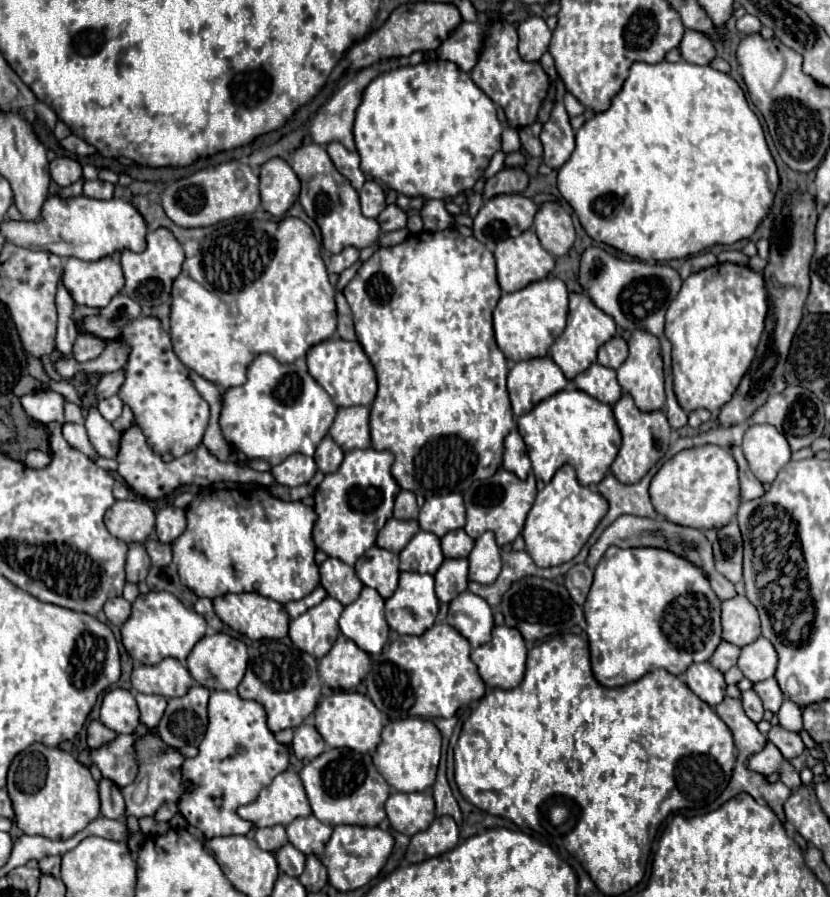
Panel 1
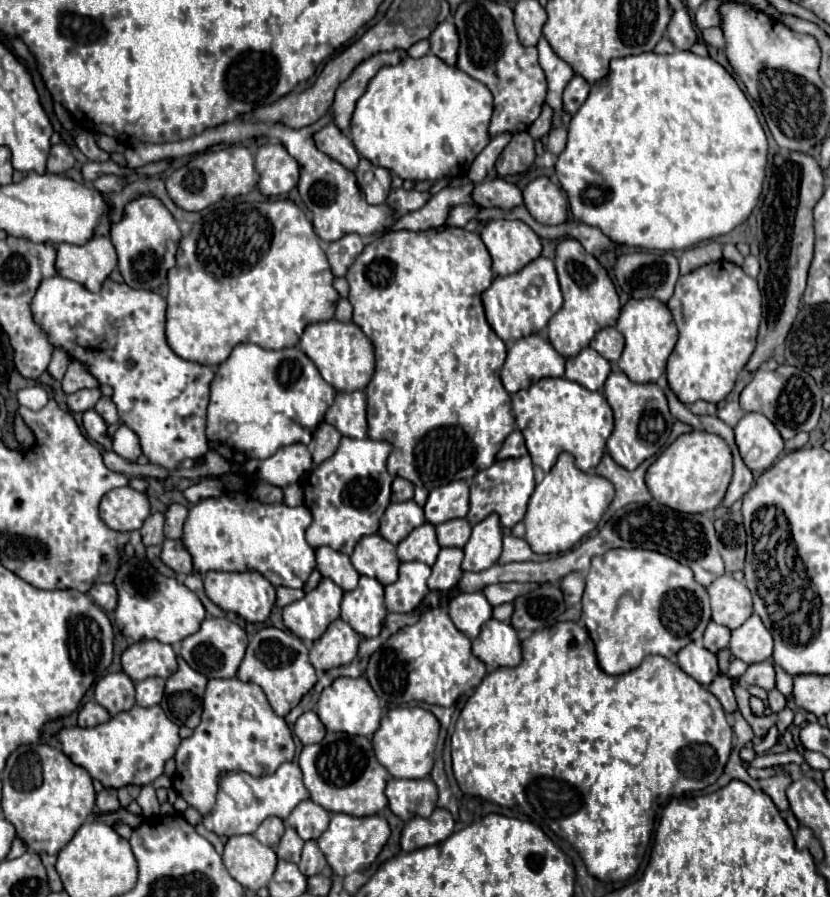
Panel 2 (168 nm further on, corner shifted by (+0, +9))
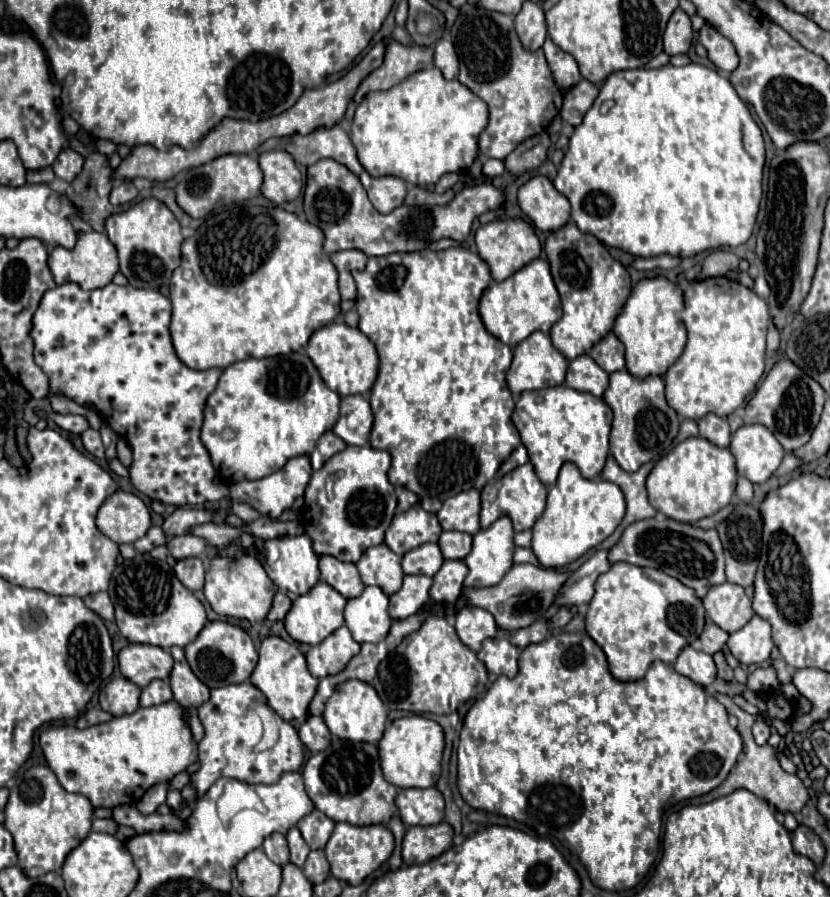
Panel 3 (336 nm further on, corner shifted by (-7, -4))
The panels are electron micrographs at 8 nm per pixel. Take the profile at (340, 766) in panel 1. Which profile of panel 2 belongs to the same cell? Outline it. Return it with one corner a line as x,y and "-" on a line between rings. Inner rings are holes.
326,733
316,745
306,745
298,757
304,773
304,785
310,791
310,799
330,813
346,813
354,817
378,815
388,799
384,795
390,773
378,763
372,751
372,743
366,737
352,737
346,733

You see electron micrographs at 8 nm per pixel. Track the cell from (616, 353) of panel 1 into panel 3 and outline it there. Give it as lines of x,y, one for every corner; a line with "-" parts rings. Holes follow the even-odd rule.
609,332
603,340
599,340
591,348
589,356
609,374
625,368
625,346
613,332

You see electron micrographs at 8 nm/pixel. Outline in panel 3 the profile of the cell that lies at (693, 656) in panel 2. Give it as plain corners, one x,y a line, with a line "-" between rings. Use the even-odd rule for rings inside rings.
691,646
683,648
673,668
679,674
691,678
695,684
701,684
701,686
709,686
717,678
717,668
715,668
713,658
701,650
693,650

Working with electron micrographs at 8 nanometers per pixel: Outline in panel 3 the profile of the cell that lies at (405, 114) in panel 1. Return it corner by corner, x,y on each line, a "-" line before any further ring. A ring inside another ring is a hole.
433,66
407,76
403,82
389,90
377,90
363,96
359,102
353,124
351,142
357,148
359,162
371,176
397,176
407,184
435,184
445,172
467,170
479,154
477,138
487,126
487,104
471,94
459,80
445,80

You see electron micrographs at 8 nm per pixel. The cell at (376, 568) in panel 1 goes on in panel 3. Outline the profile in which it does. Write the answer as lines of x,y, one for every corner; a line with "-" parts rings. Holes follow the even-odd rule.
385,544
367,548
367,552
363,552
361,560
357,562
357,568
363,584
383,588
387,596
395,594
403,584
405,572
401,570
401,556
391,552
391,548

